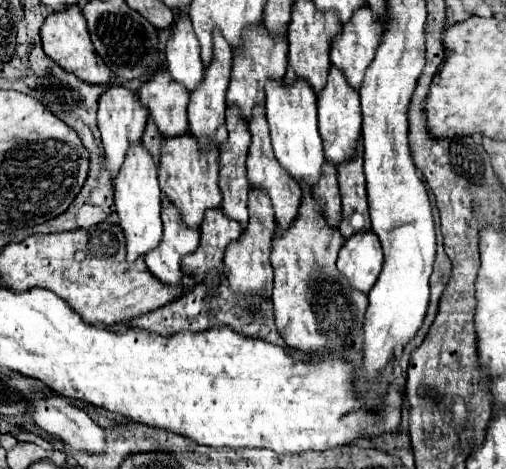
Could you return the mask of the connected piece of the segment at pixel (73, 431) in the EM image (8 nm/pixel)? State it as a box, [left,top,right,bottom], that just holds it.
[32,397,106,453]

